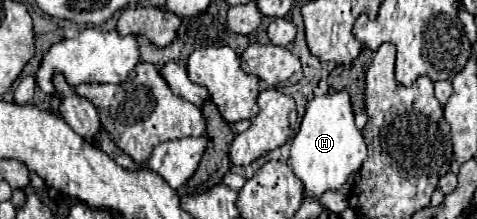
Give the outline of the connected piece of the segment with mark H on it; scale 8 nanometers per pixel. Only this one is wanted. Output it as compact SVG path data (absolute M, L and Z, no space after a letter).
M334 91L330 95L310 99L300 131L292 141L288 159L292 173L304 185L304 195L310 199L320 199L326 191L340 191L348 195L352 189L350 175L362 167L366 157L366 143L354 125L350 95L346 91Z

